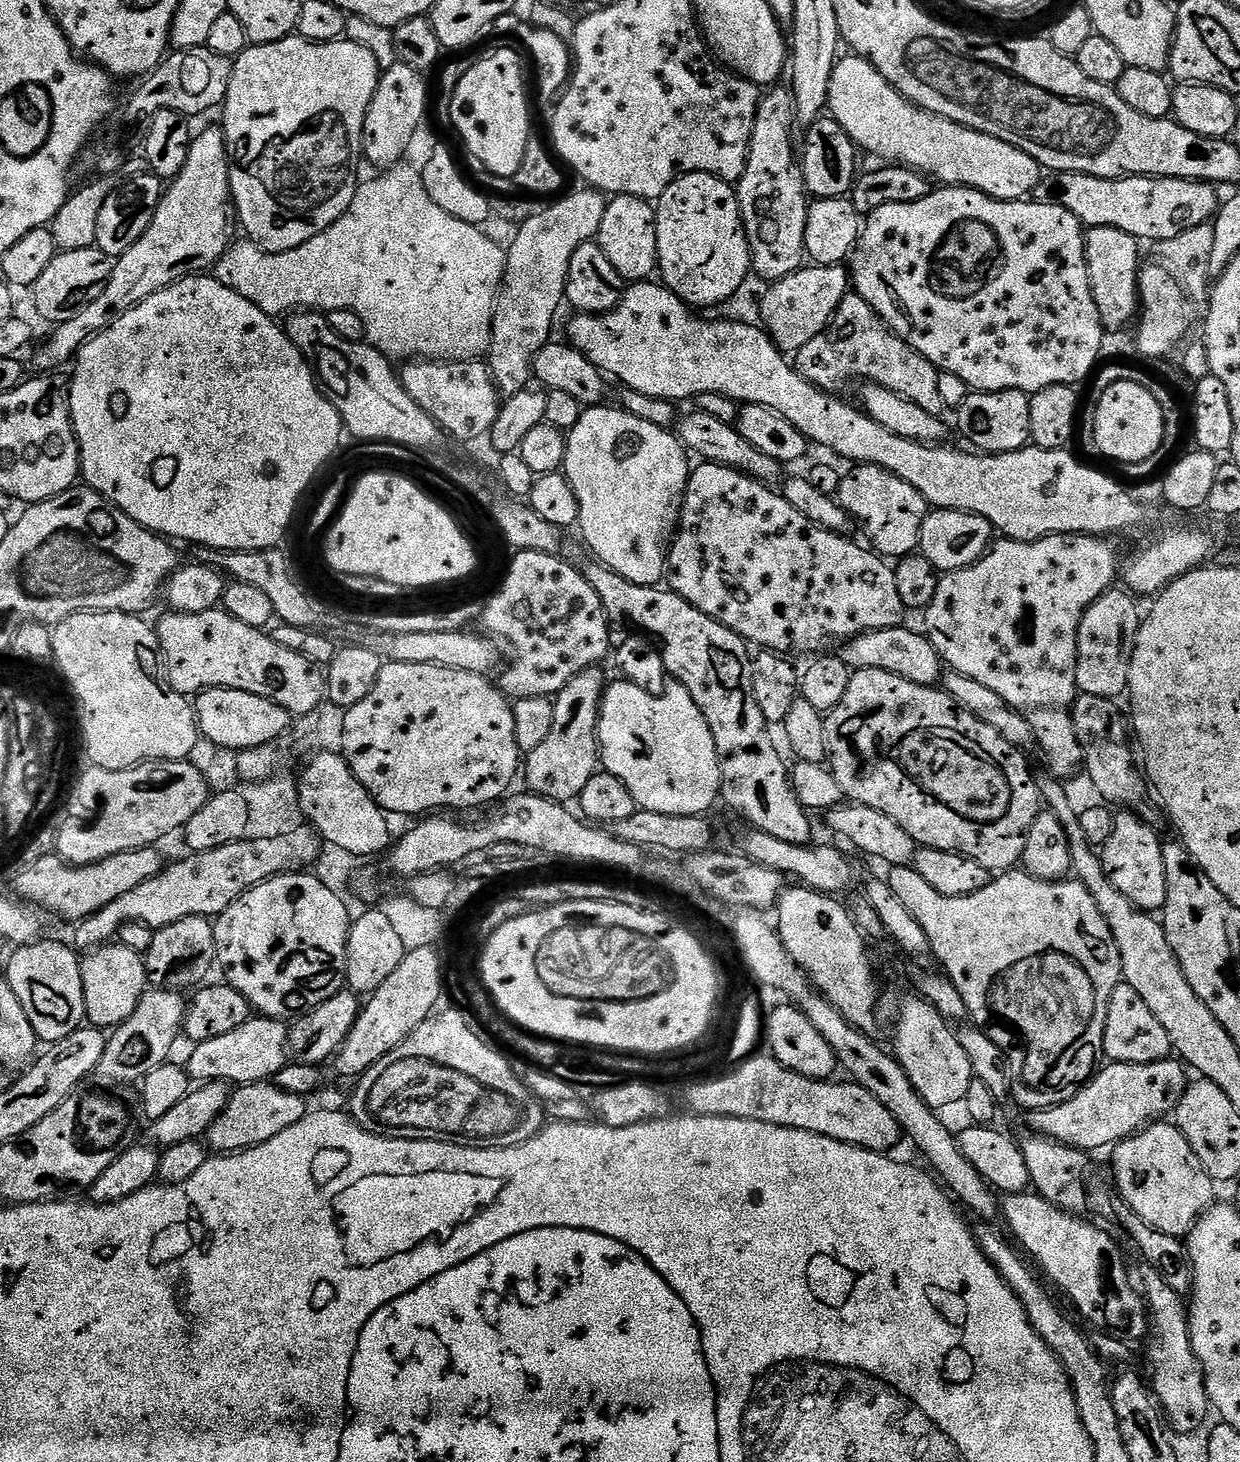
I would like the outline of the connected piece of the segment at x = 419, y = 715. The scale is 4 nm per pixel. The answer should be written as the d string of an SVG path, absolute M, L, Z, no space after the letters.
M388 662L381 667L378 682L374 682L374 690L370 690L370 694L366 694L366 698L362 698L362 702L358 702L343 713L344 748L342 747L342 755L352 767L352 772L358 778L358 782L362 782L362 786L366 786L368 793L380 803L380 807L384 809L385 813L397 812L400 816L417 815L416 817L419 817L421 814L432 814L437 810L444 810L440 808L480 808L483 804L493 803L492 805L495 805L509 791L507 788L511 786L512 779L521 771L522 753L514 736L512 704L499 687L493 681L491 684L490 681L488 676L470 674L466 670L450 670L433 664Z

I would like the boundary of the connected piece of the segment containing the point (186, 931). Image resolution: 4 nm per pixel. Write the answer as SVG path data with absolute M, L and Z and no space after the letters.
M191 916L182 918L182 922L170 922L170 926L155 929L150 950L143 953L143 958L149 977L156 979L157 976L160 979L157 981L167 982L173 989L192 990L203 985L209 979L212 964L214 968L217 963L213 921L206 916Z

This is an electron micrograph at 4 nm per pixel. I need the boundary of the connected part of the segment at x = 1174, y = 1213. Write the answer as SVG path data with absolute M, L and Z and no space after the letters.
M1153 1122L1120 1141L1110 1155L1115 1191L1138 1218L1146 1221L1146 1226L1154 1226L1162 1234L1187 1237L1201 1214L1217 1199L1217 1185L1212 1175L1204 1169L1198 1154L1194 1154L1190 1142L1186 1142L1175 1123Z

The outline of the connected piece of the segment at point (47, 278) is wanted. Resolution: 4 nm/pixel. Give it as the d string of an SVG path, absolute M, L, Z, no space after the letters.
M97 247L69 252L57 251L54 262L46 266L42 278L38 278L38 282L30 289L37 314L42 319L49 320L49 325L52 326L70 322L70 318L86 310L86 306L90 306L90 302L94 302L94 298L98 298L102 290L106 290L112 277L113 263L113 257L107 256Z

